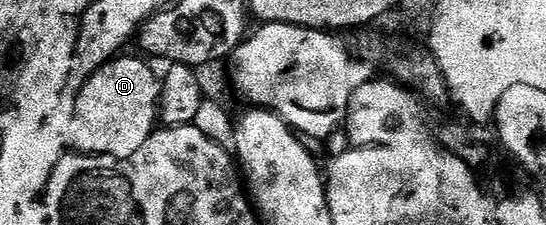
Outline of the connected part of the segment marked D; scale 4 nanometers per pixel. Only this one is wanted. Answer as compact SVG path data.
M116 57L88 77L75 97L73 116L66 123L68 143L80 153L127 159L153 134L159 118L161 80L137 58Z

